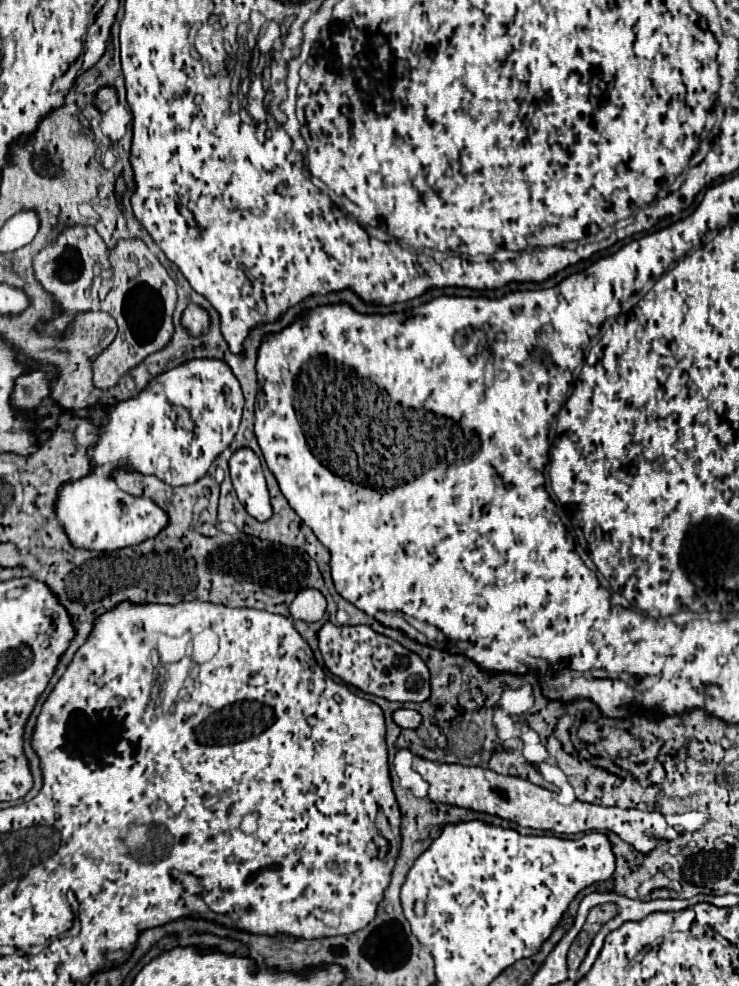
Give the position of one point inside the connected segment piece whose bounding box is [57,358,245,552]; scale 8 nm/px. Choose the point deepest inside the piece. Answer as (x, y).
(146, 434)

